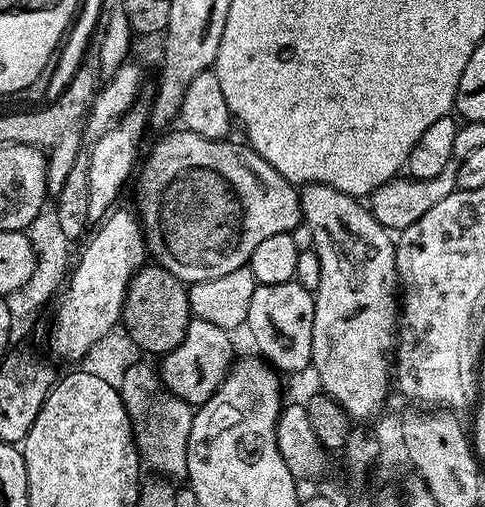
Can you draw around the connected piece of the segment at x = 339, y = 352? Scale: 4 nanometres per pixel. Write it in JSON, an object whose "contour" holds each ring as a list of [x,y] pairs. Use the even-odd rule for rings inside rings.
{"contour":[[[306,183],[301,186],[300,200],[302,202],[302,221],[310,228],[310,237],[314,254],[320,259],[320,287],[314,293],[314,322],[312,323],[312,355],[310,360],[315,369],[320,373],[320,383],[322,392],[331,397],[344,411],[358,423],[366,423],[369,417],[374,417],[382,409],[382,404],[386,401],[390,389],[392,393],[392,362],[395,360],[396,353],[396,334],[398,331],[398,318],[400,316],[400,297],[398,272],[396,271],[396,255],[394,254],[395,238],[386,230],[385,227],[375,219],[373,213],[359,198],[349,197],[346,193],[336,191],[327,185],[315,185]]]}

